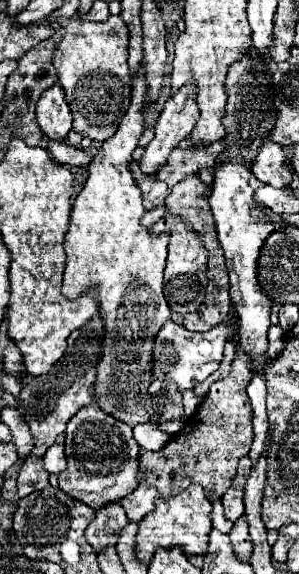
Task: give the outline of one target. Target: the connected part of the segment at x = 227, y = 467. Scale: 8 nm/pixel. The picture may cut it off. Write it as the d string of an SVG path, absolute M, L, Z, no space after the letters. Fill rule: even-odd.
M235 352L229 376L211 384L207 396L199 404L197 412L185 420L181 432L177 432L159 452L141 454L139 478L155 486L161 498L175 496L183 492L189 484L201 484L211 502L219 500L235 478L239 458L247 456L251 446L253 410L245 392L249 382L249 360L243 352Z

